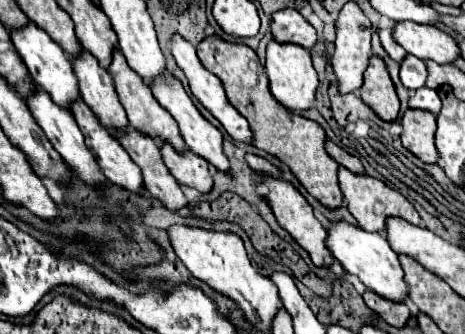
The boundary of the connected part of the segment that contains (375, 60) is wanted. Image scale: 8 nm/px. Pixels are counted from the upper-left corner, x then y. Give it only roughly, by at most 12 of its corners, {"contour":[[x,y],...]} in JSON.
{"contour":[[370,58],[360,98],[382,120],[398,118],[386,66]]}

